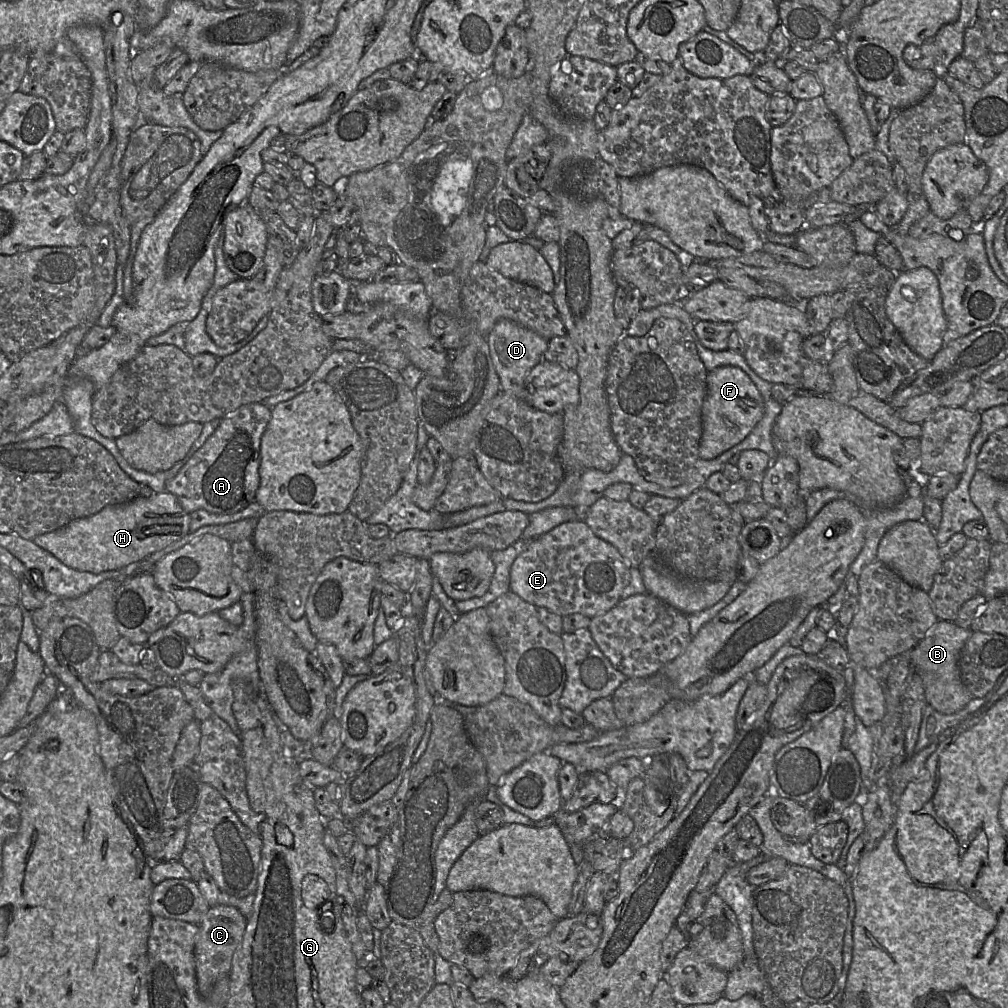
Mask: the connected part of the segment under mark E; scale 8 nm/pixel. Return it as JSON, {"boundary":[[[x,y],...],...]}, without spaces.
{"boundary":[[[579,518],[556,526],[546,534],[529,541],[525,547],[520,550],[510,569],[510,590],[536,607],[544,607],[562,617],[569,614],[580,613],[592,618],[607,612],[622,599],[622,592],[629,584],[631,578],[630,567],[631,566],[628,564],[628,562],[621,556],[619,551],[612,544],[596,536],[586,522]]]}

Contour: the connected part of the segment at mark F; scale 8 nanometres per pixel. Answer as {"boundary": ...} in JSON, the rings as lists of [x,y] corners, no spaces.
{"boundary":[[[722,366],[708,372],[707,392],[701,411],[699,458],[715,459],[742,442],[763,414],[764,401],[761,393],[743,370],[735,366]]]}

